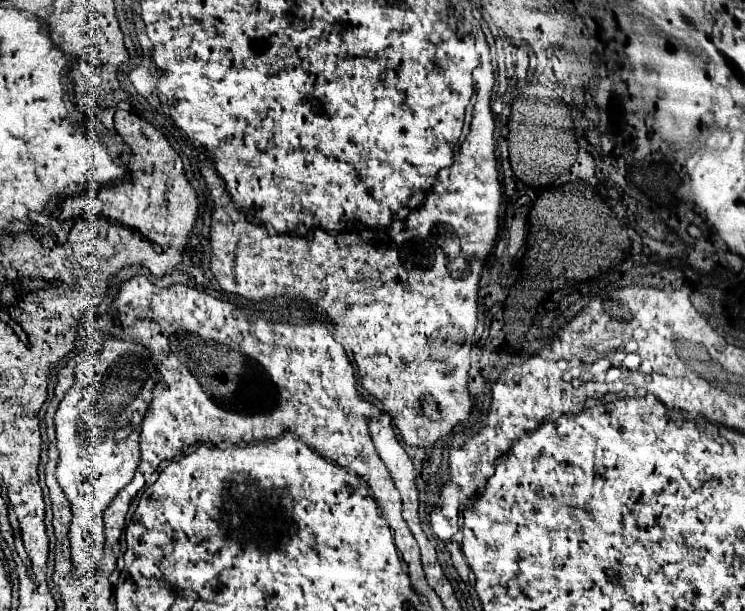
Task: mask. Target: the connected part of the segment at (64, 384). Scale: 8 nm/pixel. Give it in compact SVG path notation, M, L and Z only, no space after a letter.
M68 360L68 364L58 372L58 386L56 386L56 394L54 394L54 400L56 404L60 404L60 400L64 398L66 390L72 388L72 382L74 382L74 366L76 366L76 360Z

